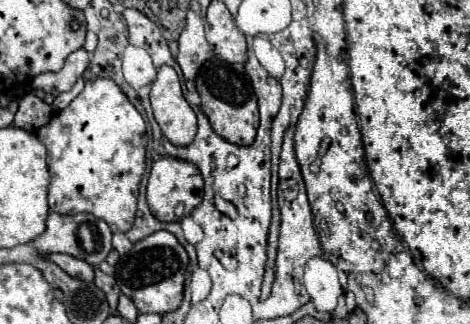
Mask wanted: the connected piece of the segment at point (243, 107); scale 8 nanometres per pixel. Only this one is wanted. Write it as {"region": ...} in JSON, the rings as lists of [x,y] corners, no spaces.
{"region":[[[212,58],[206,64],[220,64],[220,66],[202,66],[196,76],[196,88],[202,98],[204,114],[208,116],[208,120],[218,136],[222,136],[224,140],[238,144],[238,146],[250,146],[256,138],[260,118],[258,118],[256,94],[252,90],[248,76],[244,72],[236,72],[234,66],[224,66],[228,62],[220,60],[220,58]]]}

